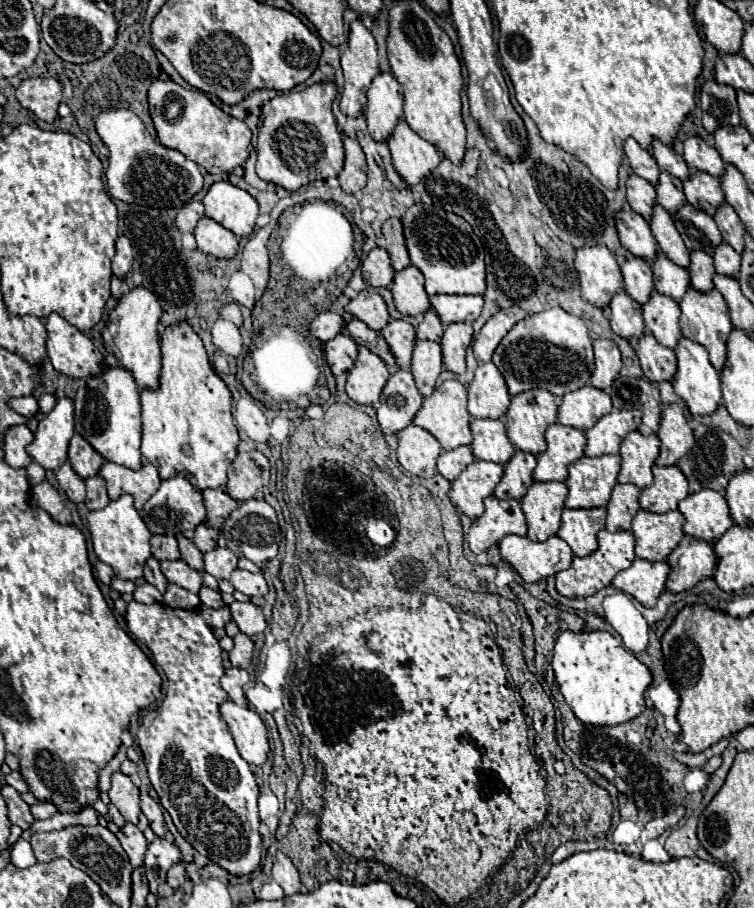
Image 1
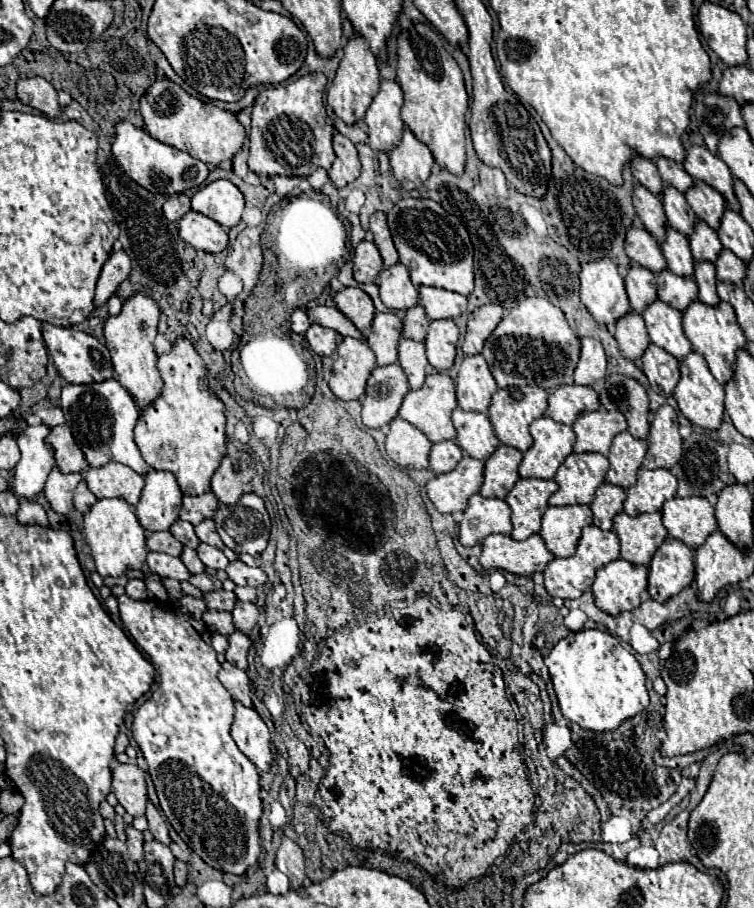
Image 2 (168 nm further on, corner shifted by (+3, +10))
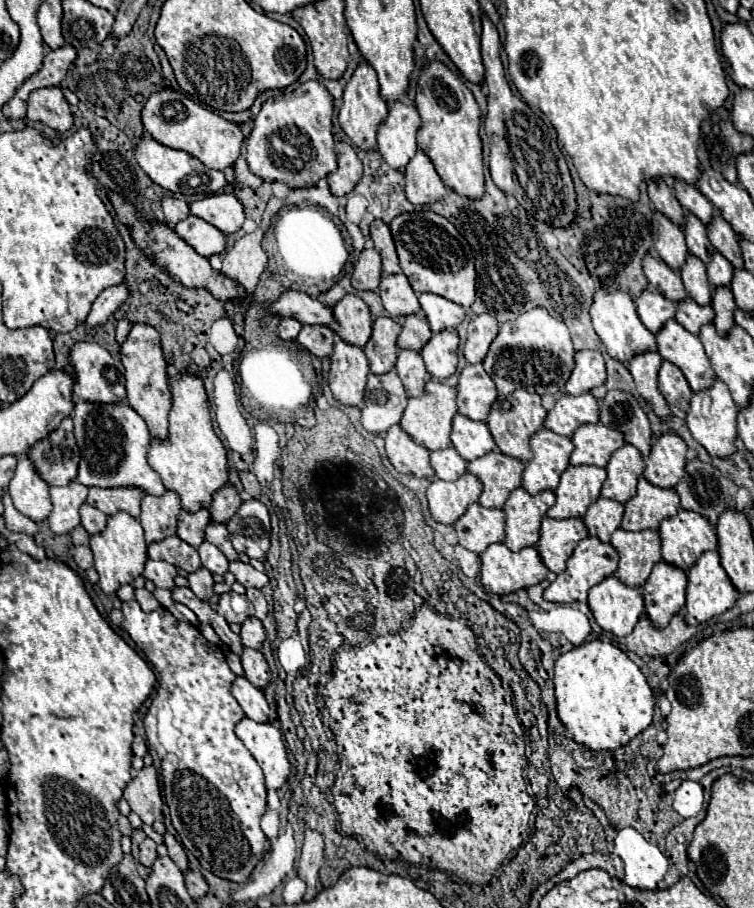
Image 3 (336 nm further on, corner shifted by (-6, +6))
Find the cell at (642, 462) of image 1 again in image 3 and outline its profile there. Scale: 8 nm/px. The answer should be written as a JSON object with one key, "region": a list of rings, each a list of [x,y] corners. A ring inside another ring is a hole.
{"region":[[[625,444],[611,456],[605,470],[607,480],[601,488],[601,496],[627,502],[633,494],[637,494],[637,480],[645,470],[645,460],[635,446]]]}

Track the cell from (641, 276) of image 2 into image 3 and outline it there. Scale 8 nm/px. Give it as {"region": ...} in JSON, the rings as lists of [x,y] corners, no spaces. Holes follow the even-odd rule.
{"region":[[[651,288],[643,290],[639,298],[635,298],[635,306],[637,306],[637,314],[641,322],[651,332],[657,332],[669,318],[675,316],[675,302],[671,302],[661,292]]]}

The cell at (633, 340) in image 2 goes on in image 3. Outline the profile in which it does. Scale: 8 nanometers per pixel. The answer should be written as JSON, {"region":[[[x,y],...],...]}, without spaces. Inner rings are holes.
{"region":[[[645,352],[645,354],[635,354],[629,362],[629,372],[635,378],[635,386],[639,394],[653,404],[653,410],[659,418],[665,418],[671,410],[667,408],[665,398],[657,390],[657,370],[661,366],[661,356],[657,352]]]}

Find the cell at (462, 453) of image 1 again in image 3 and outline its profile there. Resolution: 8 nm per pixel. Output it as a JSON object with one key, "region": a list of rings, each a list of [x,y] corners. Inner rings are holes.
{"region":[[[453,446],[431,452],[431,466],[441,480],[457,480],[467,472],[467,462],[453,450]]]}

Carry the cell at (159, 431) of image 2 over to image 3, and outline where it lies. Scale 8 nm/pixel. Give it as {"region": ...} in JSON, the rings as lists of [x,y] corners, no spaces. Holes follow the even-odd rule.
{"region":[[[183,370],[181,374],[169,378],[169,386],[173,394],[173,408],[169,412],[169,438],[153,438],[149,444],[147,460],[151,468],[161,476],[165,488],[179,494],[183,508],[189,512],[197,512],[211,506],[213,494],[229,478],[227,450],[213,430],[211,408],[203,388],[203,380],[197,374]]]}

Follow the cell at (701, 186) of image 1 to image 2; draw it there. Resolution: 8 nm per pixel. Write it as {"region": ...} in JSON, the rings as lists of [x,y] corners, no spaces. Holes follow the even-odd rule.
{"region":[[[696,182],[696,186],[688,190],[686,200],[702,222],[706,222],[712,230],[720,228],[720,218],[724,214],[724,198],[720,198],[716,190],[704,186],[704,182]]]}

